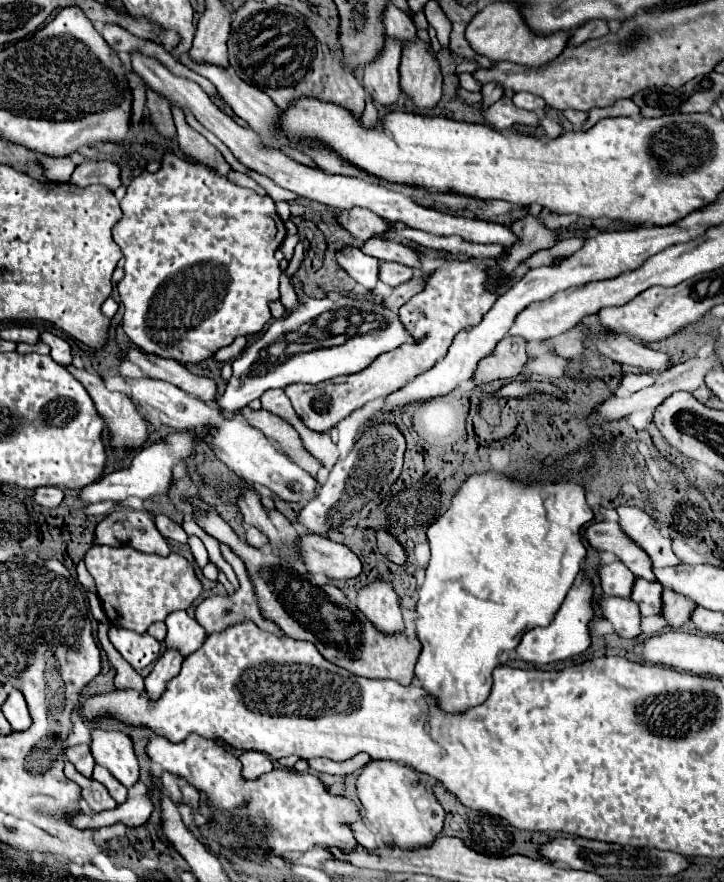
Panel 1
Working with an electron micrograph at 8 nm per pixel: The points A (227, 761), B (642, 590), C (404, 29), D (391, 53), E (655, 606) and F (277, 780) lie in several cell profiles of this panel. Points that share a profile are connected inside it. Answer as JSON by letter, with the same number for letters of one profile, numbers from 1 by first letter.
{"A":1,"B":2,"C":3,"D":4,"E":2,"F":1}

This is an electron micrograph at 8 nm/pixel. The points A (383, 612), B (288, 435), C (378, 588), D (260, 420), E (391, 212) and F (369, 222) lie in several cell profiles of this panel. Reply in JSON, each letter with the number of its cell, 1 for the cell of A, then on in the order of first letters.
{"A":1,"B":2,"C":1,"D":2,"E":3,"F":4}

